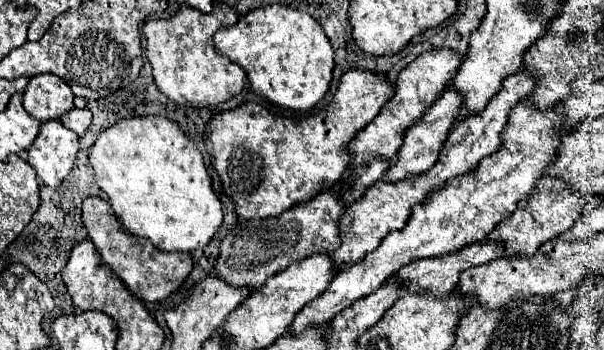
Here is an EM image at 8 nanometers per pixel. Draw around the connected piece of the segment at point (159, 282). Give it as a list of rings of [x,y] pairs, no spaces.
[[[90,196],[82,202],[82,222],[88,230],[88,238],[94,242],[102,260],[114,270],[114,274],[126,284],[126,288],[138,298],[142,298],[144,302],[158,302],[168,298],[172,292],[176,292],[184,284],[184,280],[188,278],[194,266],[194,260],[190,254],[162,252],[150,246],[150,242],[134,238],[134,234],[130,234],[122,226],[122,222],[114,218],[114,210],[110,210],[108,202],[98,196]]]

